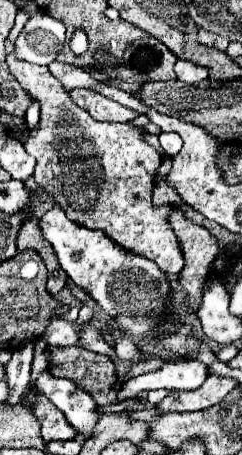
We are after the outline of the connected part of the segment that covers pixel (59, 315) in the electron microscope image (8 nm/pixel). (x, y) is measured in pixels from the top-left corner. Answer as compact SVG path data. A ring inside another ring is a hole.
M59 306L59 308L53 310L49 326L47 326L45 334L43 334L43 340L49 346L77 346L81 330L75 328L77 322L67 322L65 320L67 310L69 310L67 306Z

